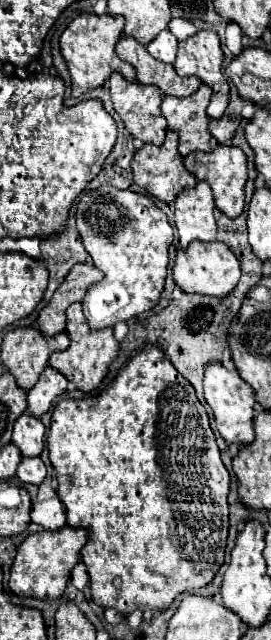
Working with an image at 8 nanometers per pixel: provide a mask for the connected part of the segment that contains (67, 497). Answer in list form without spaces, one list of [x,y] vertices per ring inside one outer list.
[[[146,345],[140,349],[118,373],[114,383],[100,395],[90,395],[84,399],[66,399],[60,401],[52,413],[52,423],[50,423],[50,433],[48,433],[48,453],[50,453],[50,463],[56,471],[58,479],[58,499],[66,507],[66,523],[68,527],[78,527],[86,529],[88,541],[82,547],[82,563],[88,569],[90,575],[90,593],[92,601],[104,609],[112,607],[120,615],[130,615],[132,611],[166,611],[172,601],[186,591],[206,587],[218,569],[224,563],[224,551],[226,551],[226,537],[228,537],[228,487],[230,487],[230,475],[220,459],[220,451],[214,439],[214,433],[210,429],[208,413],[204,405],[196,399],[194,387],[174,369],[170,359],[156,347],[156,345]]]

